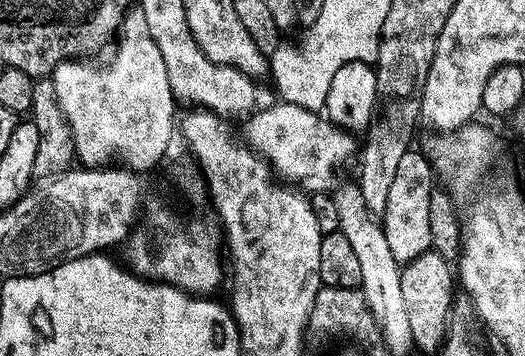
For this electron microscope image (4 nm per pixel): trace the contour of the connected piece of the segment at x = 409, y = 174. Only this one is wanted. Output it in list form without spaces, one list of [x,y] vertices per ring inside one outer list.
[[[410,150],[398,163],[397,174],[389,189],[385,208],[381,213],[381,223],[385,242],[389,242],[389,250],[393,250],[393,258],[400,266],[411,264],[413,258],[432,251],[429,234],[429,198],[437,177],[432,169],[431,161],[422,151]]]

